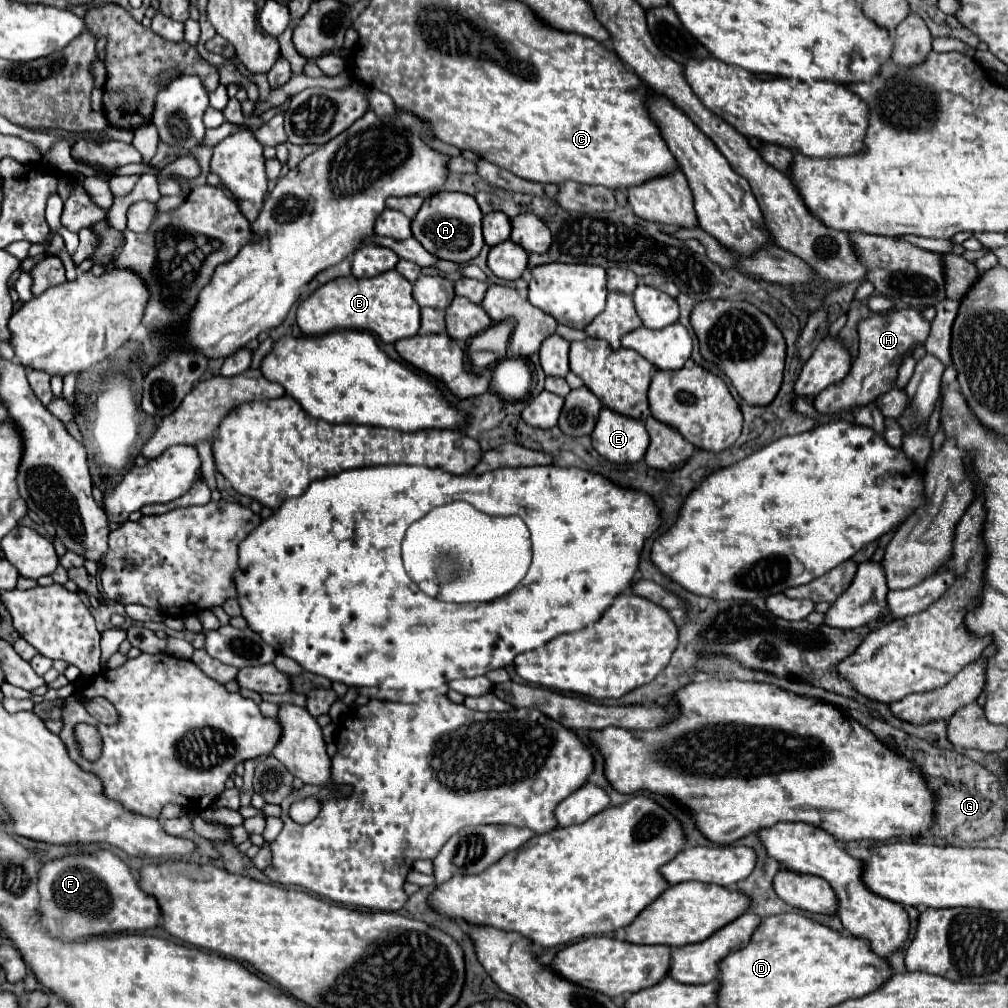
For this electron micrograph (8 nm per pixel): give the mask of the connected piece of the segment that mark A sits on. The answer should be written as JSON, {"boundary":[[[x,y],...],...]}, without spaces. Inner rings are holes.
{"boundary":[[[436,193],[424,201],[416,217],[412,219],[412,235],[422,243],[422,247],[436,255],[438,259],[448,259],[454,263],[472,261],[482,245],[482,211],[472,195],[466,193]]]}

